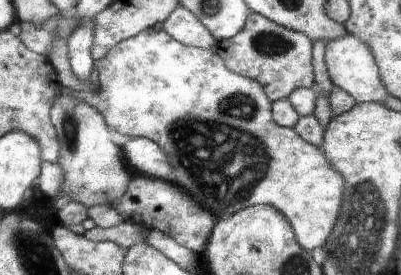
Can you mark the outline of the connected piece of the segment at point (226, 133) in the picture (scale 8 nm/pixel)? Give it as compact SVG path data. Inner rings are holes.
M147 28L136 36L121 40L113 46L102 58L94 60L94 66L98 69L98 92L85 94L84 92L72 92L79 101L98 109L105 117L106 124L114 128L120 134L126 136L146 137L154 140L166 154L168 162L172 165L173 178L170 180L175 185L182 186L186 192L190 192L190 196L194 196L194 200L198 200L200 204L208 204L212 210L216 210L222 216L232 216L243 208L252 205L268 205L277 208L292 225L293 231L296 233L298 244L307 251L314 248L323 248L326 238L332 235L332 230L337 224L338 215L340 215L341 204L344 203L345 194L345 176L329 161L329 157L318 148L317 145L310 144L304 140L294 127L282 127L273 119L272 106L273 103L266 96L265 89L257 80L250 77L239 75L232 72L222 60L220 54L214 52L214 49L203 49L198 47L190 47L189 45L178 42L171 37L164 29L155 30Z

